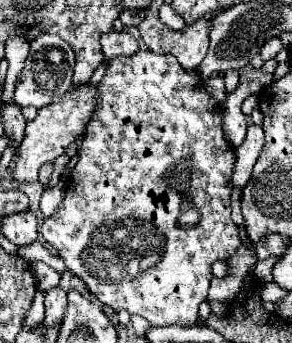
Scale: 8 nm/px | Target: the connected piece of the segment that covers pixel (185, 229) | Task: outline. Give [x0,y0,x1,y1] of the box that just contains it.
[40,50,240,326]

